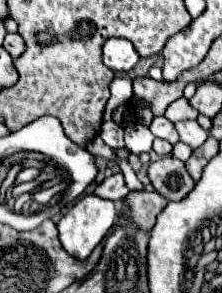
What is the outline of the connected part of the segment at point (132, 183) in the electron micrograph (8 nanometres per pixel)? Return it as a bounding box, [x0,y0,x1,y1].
[117,161,143,189]

